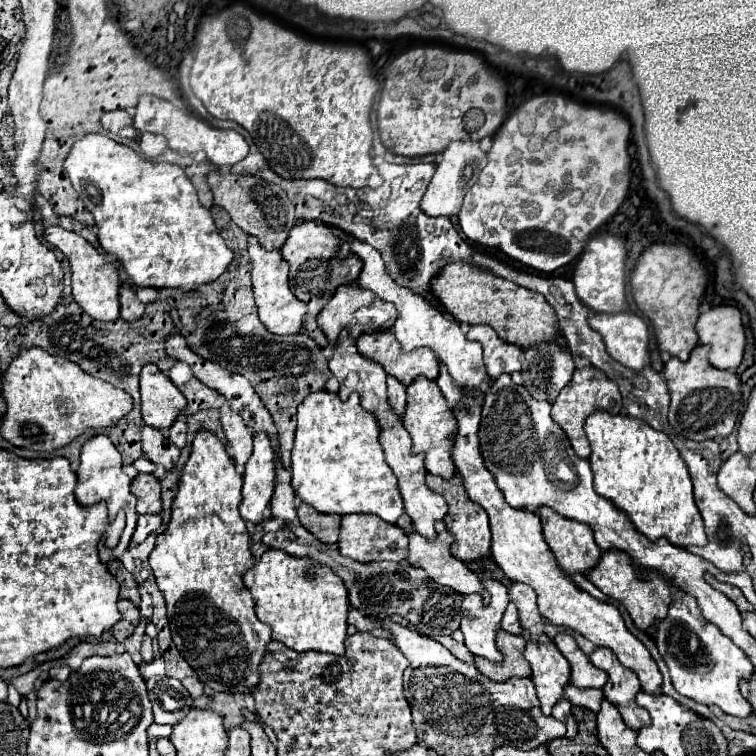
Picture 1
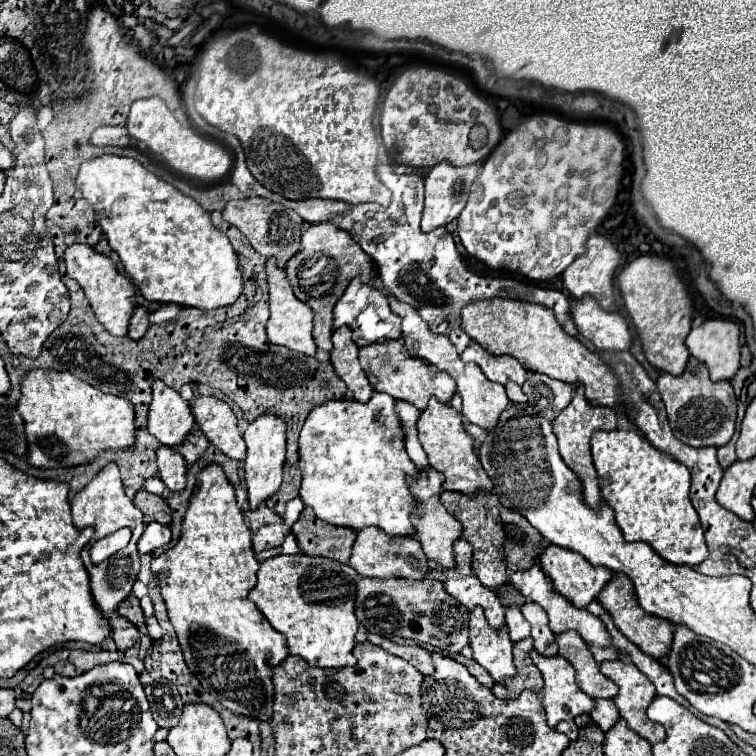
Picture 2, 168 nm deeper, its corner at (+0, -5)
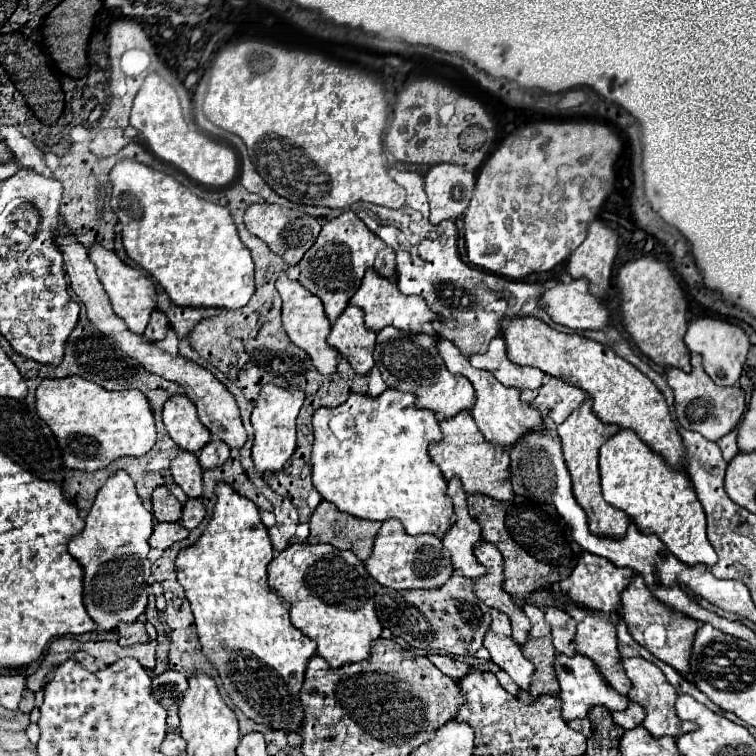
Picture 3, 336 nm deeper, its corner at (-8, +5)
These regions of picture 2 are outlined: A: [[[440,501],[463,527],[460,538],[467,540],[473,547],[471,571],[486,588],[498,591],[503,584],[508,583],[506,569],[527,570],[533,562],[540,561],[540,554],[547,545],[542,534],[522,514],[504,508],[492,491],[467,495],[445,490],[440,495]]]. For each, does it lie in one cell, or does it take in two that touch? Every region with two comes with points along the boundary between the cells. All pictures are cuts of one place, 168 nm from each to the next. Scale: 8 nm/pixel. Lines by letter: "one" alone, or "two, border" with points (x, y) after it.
A: one

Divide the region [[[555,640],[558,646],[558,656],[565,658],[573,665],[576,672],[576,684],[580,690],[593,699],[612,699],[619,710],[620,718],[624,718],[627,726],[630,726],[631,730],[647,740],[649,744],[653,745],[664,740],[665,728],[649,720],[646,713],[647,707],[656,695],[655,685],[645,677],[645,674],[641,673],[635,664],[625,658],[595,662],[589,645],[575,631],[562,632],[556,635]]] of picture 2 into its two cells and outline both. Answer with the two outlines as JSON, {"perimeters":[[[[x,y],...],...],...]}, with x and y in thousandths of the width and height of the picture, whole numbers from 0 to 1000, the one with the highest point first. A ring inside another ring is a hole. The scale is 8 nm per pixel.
{"perimeters":[[[[761,835],[735,840],[738,868],[758,880],[762,889],[762,905],[784,925],[810,925],[817,915],[811,899],[799,894],[782,866],[779,853]]],[[[827,870],[803,873],[791,877],[791,880],[794,889],[811,899],[817,907],[816,919],[810,926],[819,939],[820,950],[825,950],[825,954],[829,954],[829,960],[833,960],[835,966],[845,971],[852,979],[856,979],[858,984],[864,985],[868,981],[876,981],[881,974],[880,963],[874,958],[858,952],[854,943],[856,935],[858,935],[868,919],[866,906],[861,903],[861,899],[854,897],[853,892],[849,892],[840,878]]]]}

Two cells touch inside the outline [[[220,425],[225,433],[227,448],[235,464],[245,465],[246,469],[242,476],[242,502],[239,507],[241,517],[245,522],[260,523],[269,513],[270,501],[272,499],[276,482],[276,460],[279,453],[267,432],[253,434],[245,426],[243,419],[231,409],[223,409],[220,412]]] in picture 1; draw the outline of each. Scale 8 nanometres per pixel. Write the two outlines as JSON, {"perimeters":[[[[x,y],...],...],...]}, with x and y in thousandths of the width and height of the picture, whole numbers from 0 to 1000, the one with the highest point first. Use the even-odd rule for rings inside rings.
{"perimeters":[[[[306,541],[291,545],[291,562],[298,573],[300,593],[311,614],[324,614],[335,598],[335,571],[324,563],[321,554]]],[[[353,571],[335,575],[335,598],[320,630],[320,664],[316,671],[324,690],[344,692],[356,679],[365,638],[365,608],[369,599]]]]}

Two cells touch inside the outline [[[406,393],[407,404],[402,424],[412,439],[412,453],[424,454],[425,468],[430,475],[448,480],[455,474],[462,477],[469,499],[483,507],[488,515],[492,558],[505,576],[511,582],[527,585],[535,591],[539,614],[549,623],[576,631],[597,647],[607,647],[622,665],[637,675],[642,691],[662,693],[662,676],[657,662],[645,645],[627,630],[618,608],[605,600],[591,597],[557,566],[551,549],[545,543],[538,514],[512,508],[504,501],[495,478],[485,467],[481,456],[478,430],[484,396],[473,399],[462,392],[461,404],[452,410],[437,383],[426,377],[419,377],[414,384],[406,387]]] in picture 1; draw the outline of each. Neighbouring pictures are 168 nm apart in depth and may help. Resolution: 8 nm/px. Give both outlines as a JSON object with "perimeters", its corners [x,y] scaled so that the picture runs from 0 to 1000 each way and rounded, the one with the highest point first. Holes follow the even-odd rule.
{"perimeters":[[[[554,499],[541,512],[537,512],[537,541],[532,553],[532,561],[541,571],[546,585],[545,599],[557,599],[562,603],[562,619],[566,627],[598,634],[603,624],[598,595],[606,571],[606,560],[594,538],[583,515],[573,503]]],[[[611,519],[610,534],[599,542],[604,554],[606,571],[598,595],[603,624],[614,636],[615,648],[626,665],[634,667],[646,681],[651,705],[651,738],[660,747],[668,762],[676,770],[697,774],[708,782],[713,812],[735,829],[751,831],[767,837],[790,856],[803,856],[819,872],[820,877],[835,885],[845,897],[849,914],[856,917],[876,917],[876,894],[869,876],[861,869],[853,853],[841,845],[825,824],[817,804],[811,799],[787,790],[767,779],[755,762],[737,749],[734,737],[721,718],[716,689],[709,679],[692,677],[681,673],[667,663],[655,632],[642,618],[636,603],[632,569],[635,567],[636,545],[640,524],[631,528]]]]}

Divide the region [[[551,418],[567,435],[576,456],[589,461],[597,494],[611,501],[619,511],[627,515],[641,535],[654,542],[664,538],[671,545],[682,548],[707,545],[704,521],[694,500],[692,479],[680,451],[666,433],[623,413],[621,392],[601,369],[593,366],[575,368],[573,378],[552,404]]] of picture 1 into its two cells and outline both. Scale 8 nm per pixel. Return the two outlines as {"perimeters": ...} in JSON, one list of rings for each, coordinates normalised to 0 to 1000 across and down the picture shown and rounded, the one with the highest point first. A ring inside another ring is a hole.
{"perimeters":[[[[784,484],[771,485],[770,488],[761,487],[758,500],[739,519],[737,529],[730,534],[729,553],[735,562],[739,562],[743,571],[750,575],[758,597],[769,607],[780,607],[782,591],[774,574],[772,561],[776,552],[783,546],[788,546],[788,544],[798,544],[808,549],[824,546],[821,519],[813,505],[806,501],[800,493],[796,493],[795,488]]],[[[798,544],[779,549],[772,567],[782,591],[778,610],[790,653],[808,663],[861,716],[878,712],[902,725],[935,721],[931,689],[919,667],[909,614],[881,573],[829,548],[808,549]]]]}

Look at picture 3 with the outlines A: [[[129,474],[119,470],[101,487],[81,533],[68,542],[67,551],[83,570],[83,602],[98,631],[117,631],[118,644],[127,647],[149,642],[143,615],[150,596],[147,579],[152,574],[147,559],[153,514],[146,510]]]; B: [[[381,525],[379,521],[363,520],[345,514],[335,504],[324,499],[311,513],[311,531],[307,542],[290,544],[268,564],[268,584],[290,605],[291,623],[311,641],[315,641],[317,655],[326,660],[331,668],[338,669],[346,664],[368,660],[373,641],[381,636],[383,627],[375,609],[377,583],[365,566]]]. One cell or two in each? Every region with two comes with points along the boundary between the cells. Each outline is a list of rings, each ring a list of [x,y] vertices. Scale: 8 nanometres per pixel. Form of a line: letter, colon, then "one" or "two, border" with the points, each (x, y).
A: two, border (142, 618), (130, 622), (122, 621), (116, 629)
B: two, border (306, 543), (330, 543), (340, 549), (351, 550), (364, 563)

